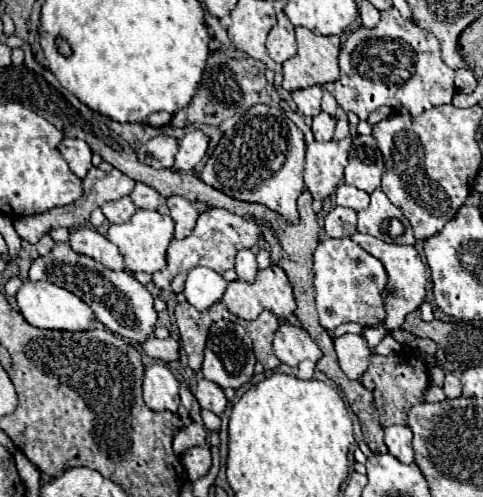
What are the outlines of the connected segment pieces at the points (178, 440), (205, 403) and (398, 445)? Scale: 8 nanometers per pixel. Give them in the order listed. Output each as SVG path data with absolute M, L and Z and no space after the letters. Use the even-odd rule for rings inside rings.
M193 421L191 425L179 429L179 433L173 439L173 451L177 455L181 455L187 449L197 447L197 445L205 445L205 443L207 443L207 429L205 429L205 425Z
M201 379L199 381L197 391L195 391L195 399L199 401L199 405L203 409L213 411L215 415L221 415L225 411L225 405L227 405L227 399L225 399L223 389L219 385L207 381L207 379Z
M407 425L385 427L385 445L387 445L389 453L403 463L413 463L411 439L413 439L413 433Z

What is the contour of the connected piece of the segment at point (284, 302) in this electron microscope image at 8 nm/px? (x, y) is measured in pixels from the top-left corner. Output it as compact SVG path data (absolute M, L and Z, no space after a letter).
M271 265L271 267L263 269L263 271L259 271L259 273L257 273L257 279L255 279L253 283L245 283L245 281L241 281L241 279L231 281L231 283L227 285L225 295L223 295L223 303L227 305L227 309L229 309L233 315L237 315L237 317L241 317L241 319L257 319L257 317L261 315L261 311L265 311L265 309L269 309L269 311L271 311L275 317L279 317L279 319L281 319L281 317L287 319L287 317L291 317L291 315L295 313L293 289L291 289L291 285L289 285L289 279L287 279L285 271L279 269L277 265Z

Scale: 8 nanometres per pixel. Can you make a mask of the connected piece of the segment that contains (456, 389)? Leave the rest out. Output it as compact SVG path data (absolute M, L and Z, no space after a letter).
M447 373L447 375L445 375L445 385L443 385L443 389L445 389L447 399L457 399L457 397L461 397L461 381L459 381L453 373Z

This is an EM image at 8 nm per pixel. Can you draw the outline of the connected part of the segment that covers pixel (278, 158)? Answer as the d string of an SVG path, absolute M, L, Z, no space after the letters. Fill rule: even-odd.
M255 105L235 123L233 129L225 131L199 177L233 199L267 205L289 223L297 223L299 213L295 201L305 189L303 165L305 141L301 129L287 119L285 113L277 113L267 105Z

